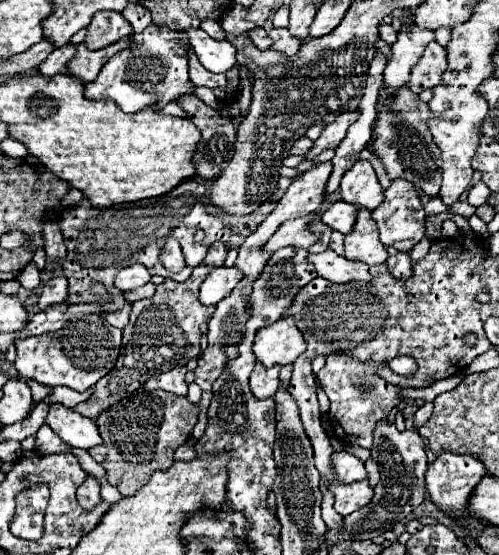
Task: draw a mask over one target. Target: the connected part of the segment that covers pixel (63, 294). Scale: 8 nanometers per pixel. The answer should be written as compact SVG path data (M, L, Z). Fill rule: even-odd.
M57 276L57 278L49 280L43 286L43 292L39 296L39 308L45 310L51 304L65 302L65 298L67 298L67 278L65 276Z

